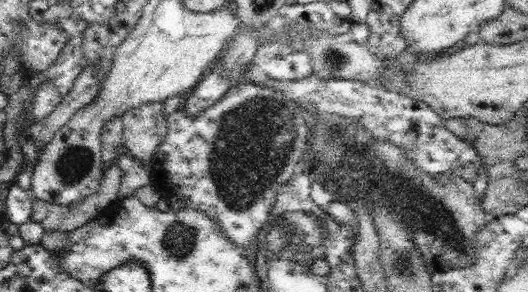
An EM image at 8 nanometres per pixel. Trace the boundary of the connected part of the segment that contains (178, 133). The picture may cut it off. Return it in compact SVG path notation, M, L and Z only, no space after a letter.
M236 84L232 86L226 92L226 94L212 104L212 106L206 108L198 118L193 118L192 115L187 114L185 110L176 110L169 114L166 119L167 133L164 140L160 143L160 146L153 154L152 164L154 169L150 173L150 183L156 192L158 192L161 198L170 206L173 212L180 212L182 207L190 207L197 210L197 212L204 212L212 221L216 221L216 224L220 225L222 231L226 233L226 237L234 243L234 245L244 249L252 246L252 242L255 236L259 233L259 230L263 227L263 224L268 221L270 214L272 213L273 206L276 202L276 192L278 188L283 186L294 176L294 172L297 167L300 166L300 158L304 156L306 150L309 152L309 140L310 140L310 126L306 124L300 105L296 104L296 101L292 100L291 96L284 92L276 92L272 87L264 87L254 84Z

